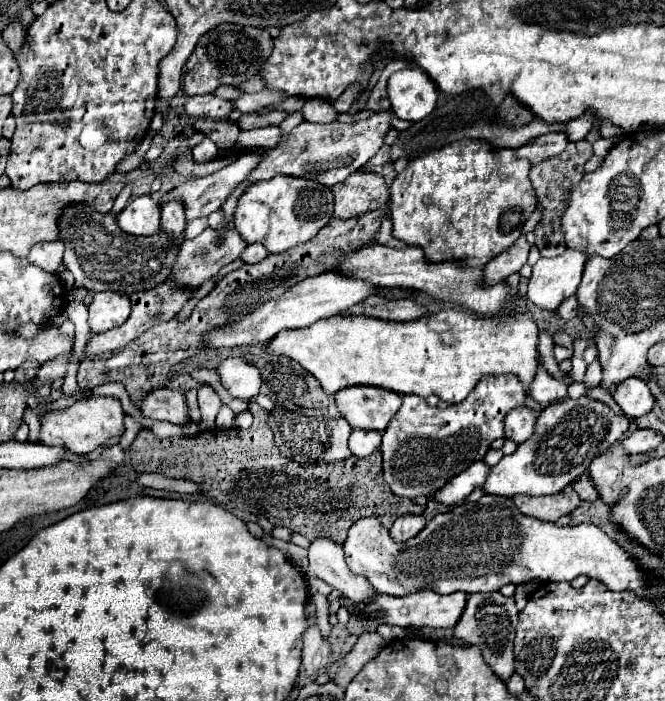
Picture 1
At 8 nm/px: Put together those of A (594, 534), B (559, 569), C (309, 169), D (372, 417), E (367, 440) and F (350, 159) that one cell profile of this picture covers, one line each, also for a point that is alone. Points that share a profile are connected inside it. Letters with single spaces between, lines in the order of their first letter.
A B
C F
D
E

